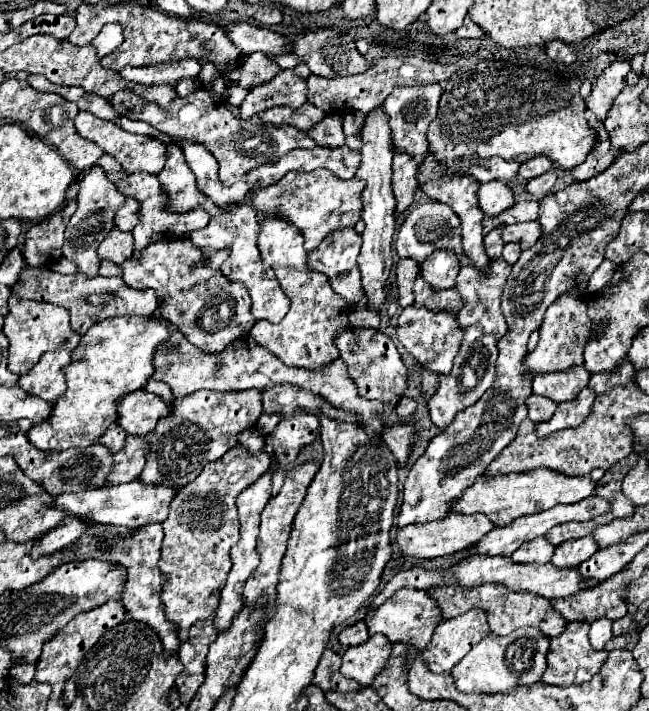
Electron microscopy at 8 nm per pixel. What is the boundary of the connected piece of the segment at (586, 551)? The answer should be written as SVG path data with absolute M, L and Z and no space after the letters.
M592 536L568 540L560 546L556 546L556 552L552 556L552 566L556 568L576 568L580 562L588 560L598 550Z

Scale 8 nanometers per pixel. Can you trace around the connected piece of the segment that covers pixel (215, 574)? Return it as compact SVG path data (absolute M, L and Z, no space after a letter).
M236 444L220 460L208 462L204 470L178 490L172 500L170 514L162 522L162 558L160 572L166 576L162 590L164 612L170 622L180 626L180 640L188 638L188 630L198 620L210 618L218 606L220 590L224 588L230 562L230 550L240 540L240 522L236 510L236 496L256 482L270 468L270 454L260 450L258 454L248 452L246 446Z

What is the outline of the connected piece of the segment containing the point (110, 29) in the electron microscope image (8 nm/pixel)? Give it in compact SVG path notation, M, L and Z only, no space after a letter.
M108 24L100 30L100 34L90 42L92 46L96 46L96 56L104 58L108 54L112 54L112 50L116 50L122 44L122 26L120 24Z

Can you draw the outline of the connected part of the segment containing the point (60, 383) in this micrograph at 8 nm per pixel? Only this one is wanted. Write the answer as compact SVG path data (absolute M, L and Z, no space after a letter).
M66 350L42 354L40 362L26 376L20 376L20 388L42 400L56 402L56 398L60 398L60 394L66 390L62 368L68 366L68 362L70 352Z

